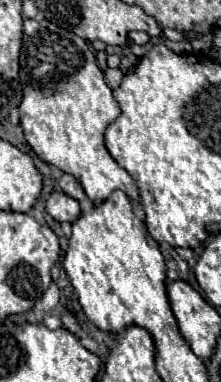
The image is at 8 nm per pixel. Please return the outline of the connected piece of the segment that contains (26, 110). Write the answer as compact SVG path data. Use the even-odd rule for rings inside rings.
M25 19L19 61L23 73L23 101L19 105L19 115L25 139L33 151L45 163L75 175L91 201L103 201L103 197L109 197L115 189L123 189L129 197L137 199L139 191L135 181L115 163L103 143L103 133L107 125L117 119L119 105L105 85L103 71L97 67L95 49L85 39L47 19ZM31 65L75 65L75 69L71 69L71 73L47 73L47 77L35 77Z

